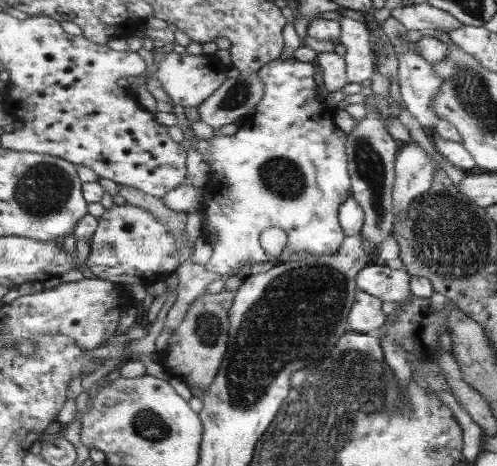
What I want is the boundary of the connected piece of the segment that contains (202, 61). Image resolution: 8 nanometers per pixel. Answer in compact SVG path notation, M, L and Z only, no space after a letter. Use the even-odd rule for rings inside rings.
M172 51L160 62L154 76L162 83L164 91L173 103L185 107L200 107L209 97L220 89L228 79L228 67L223 66L214 54L181 54Z

